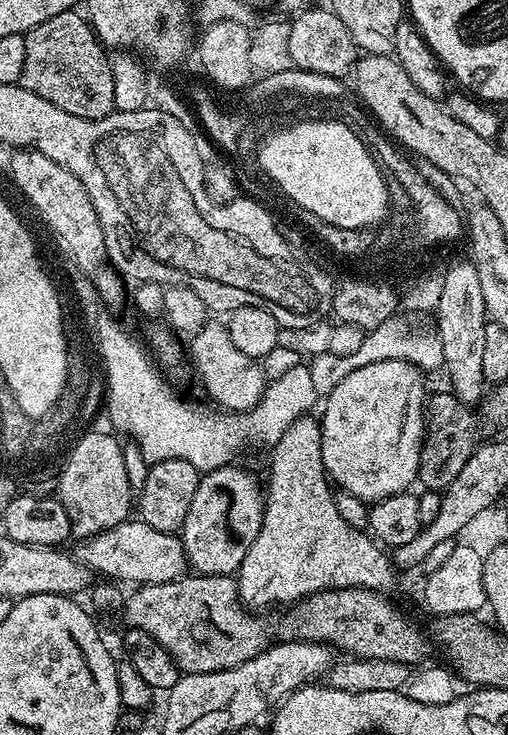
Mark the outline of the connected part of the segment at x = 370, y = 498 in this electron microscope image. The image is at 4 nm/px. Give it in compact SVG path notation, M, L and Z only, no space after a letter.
M378 361L370 362L369 365L362 366L361 369L354 370L346 375L346 378L338 382L323 401L324 416L319 417L320 429L322 430L322 462L324 471L328 473L331 483L337 489L356 495L358 499L365 502L375 502L385 500L399 492L407 492L417 483L420 475L420 447L424 441L424 413L426 411L426 391L424 392L425 373L408 361Z

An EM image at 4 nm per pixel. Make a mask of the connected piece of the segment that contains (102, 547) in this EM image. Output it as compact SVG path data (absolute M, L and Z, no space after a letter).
M139 518L123 520L105 532L81 539L74 555L80 564L87 565L91 573L101 572L101 577L116 582L133 580L133 585L174 582L189 571L190 565L184 553L184 543L175 532L154 530Z

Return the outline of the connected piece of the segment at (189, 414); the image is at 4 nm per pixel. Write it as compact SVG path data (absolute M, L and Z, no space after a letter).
M108 314L101 315L98 319L95 339L110 369L110 381L103 403L112 419L111 427L132 432L131 439L152 464L163 460L181 460L190 462L190 466L197 468L201 474L227 468L235 461L232 459L239 454L243 444L265 444L265 449L270 450L276 445L278 438L286 434L291 423L309 415L316 402L318 404L308 364L301 362L286 374L267 381L260 401L252 409L245 412L225 411L220 414L222 416L215 416L212 412L203 412L202 409L187 404L164 381L149 349L143 343L140 345Z

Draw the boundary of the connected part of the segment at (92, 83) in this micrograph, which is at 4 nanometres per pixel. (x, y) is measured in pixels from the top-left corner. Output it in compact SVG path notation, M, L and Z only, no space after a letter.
M79 11L54 14L50 22L34 26L24 36L26 63L22 66L20 85L46 102L54 102L58 110L78 118L97 120L116 111L114 106L114 74L109 53L96 36L96 31Z

